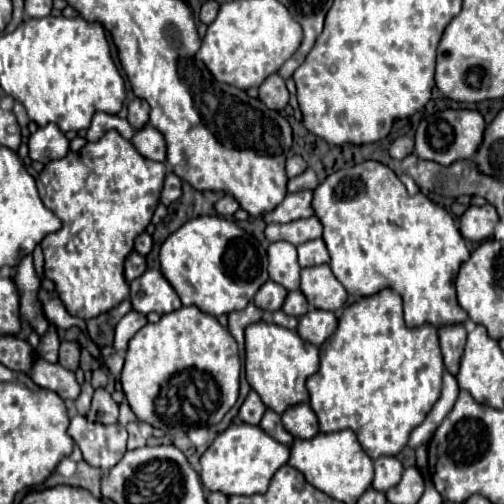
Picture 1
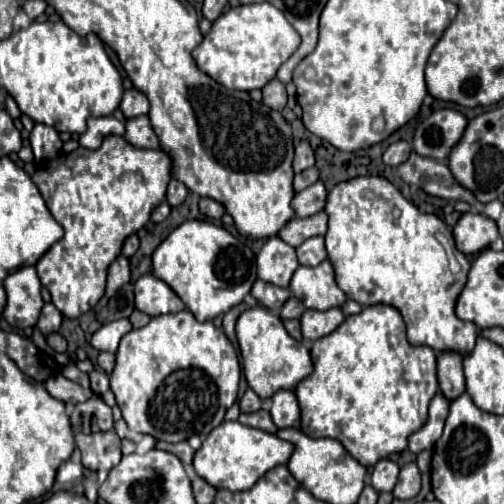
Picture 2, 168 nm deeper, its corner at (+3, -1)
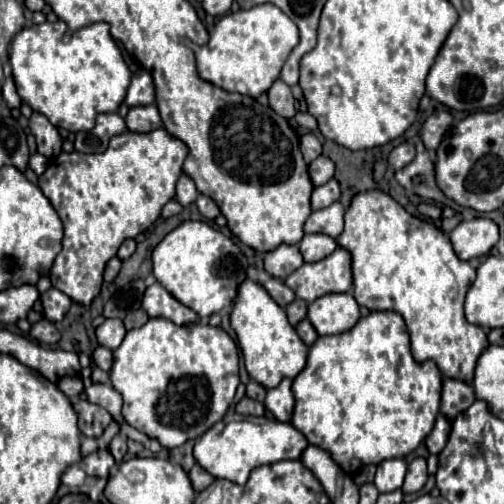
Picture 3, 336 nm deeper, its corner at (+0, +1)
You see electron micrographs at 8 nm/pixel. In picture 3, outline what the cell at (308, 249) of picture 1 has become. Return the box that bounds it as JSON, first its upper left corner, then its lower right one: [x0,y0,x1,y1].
[299,235,337,261]

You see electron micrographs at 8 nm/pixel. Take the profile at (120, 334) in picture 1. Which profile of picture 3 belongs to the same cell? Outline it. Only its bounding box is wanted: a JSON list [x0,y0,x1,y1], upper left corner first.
[97,319,127,351]

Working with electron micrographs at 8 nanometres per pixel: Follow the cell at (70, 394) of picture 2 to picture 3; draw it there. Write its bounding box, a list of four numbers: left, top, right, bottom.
[85,383,123,423]

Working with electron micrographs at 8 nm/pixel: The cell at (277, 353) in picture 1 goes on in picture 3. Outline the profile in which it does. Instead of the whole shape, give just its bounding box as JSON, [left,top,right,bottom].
[231,279,309,389]

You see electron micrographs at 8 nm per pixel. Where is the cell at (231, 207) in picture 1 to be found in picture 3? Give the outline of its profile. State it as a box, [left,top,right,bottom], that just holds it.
[197,195,221,219]

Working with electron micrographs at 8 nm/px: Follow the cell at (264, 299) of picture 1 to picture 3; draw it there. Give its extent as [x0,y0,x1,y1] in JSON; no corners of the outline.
[263,277,295,307]

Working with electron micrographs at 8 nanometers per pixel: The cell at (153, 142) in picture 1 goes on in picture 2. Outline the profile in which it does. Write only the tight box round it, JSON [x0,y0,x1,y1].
[124,115,160,149]

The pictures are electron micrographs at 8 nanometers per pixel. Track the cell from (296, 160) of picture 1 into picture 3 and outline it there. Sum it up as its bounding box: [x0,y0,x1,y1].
[301,133,321,163]

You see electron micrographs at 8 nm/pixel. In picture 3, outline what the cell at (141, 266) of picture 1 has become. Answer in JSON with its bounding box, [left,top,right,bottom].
[105,257,121,283]

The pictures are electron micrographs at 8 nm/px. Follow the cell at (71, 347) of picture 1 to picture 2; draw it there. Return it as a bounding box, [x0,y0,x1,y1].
[46,333,66,353]

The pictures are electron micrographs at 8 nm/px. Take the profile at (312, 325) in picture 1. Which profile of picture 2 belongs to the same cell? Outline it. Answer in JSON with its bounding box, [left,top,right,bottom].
[300,307,344,341]

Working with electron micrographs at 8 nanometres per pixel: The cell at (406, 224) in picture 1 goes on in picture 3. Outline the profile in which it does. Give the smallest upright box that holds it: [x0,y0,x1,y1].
[335,189,489,383]

